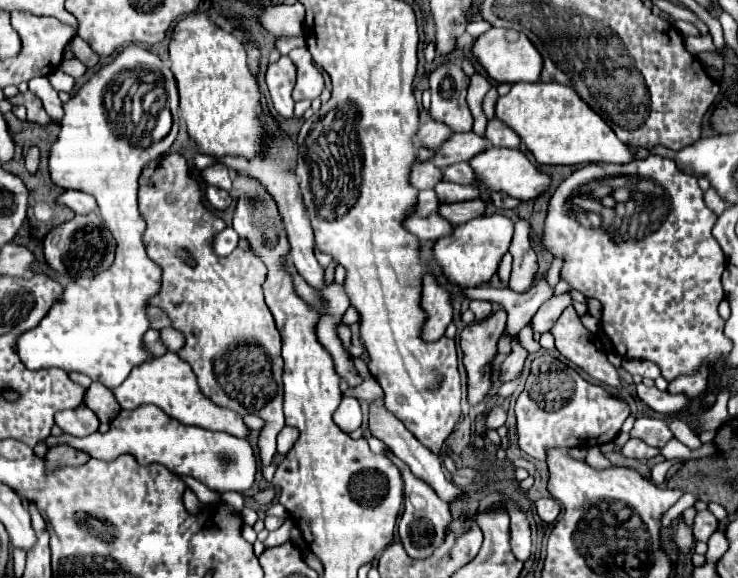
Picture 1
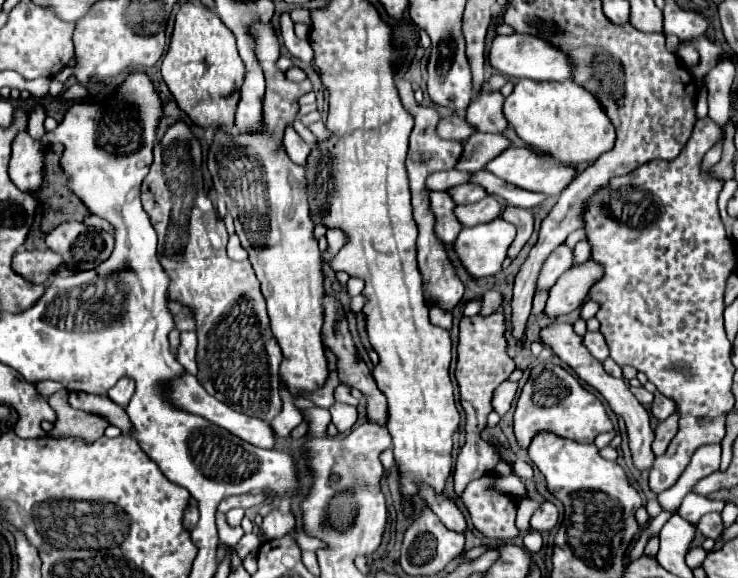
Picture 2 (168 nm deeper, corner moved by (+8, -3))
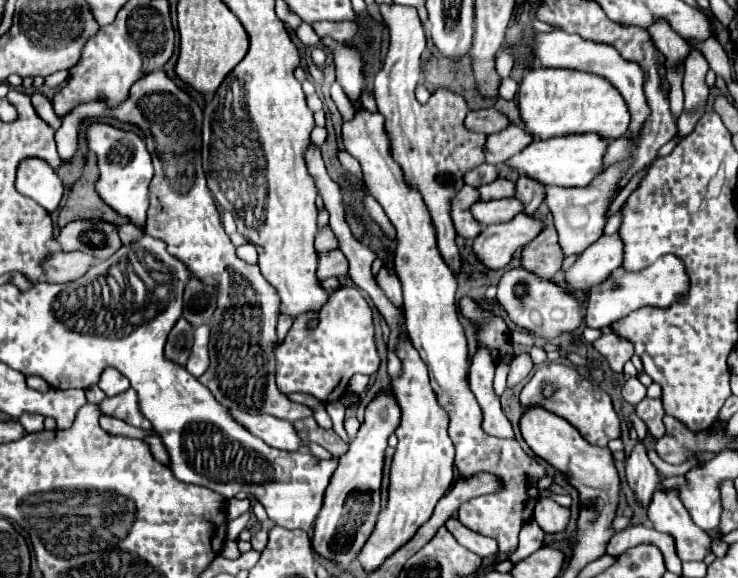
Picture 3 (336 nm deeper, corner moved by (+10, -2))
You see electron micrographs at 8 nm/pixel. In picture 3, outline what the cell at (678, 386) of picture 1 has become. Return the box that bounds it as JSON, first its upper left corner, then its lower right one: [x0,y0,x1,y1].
[635,397,665,439]

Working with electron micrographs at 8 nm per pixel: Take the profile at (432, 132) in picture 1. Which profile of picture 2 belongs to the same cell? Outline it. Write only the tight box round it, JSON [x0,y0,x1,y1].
[437,114,473,142]

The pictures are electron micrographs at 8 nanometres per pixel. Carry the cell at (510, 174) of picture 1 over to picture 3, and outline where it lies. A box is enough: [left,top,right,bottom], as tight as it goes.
[507,135,611,187]

